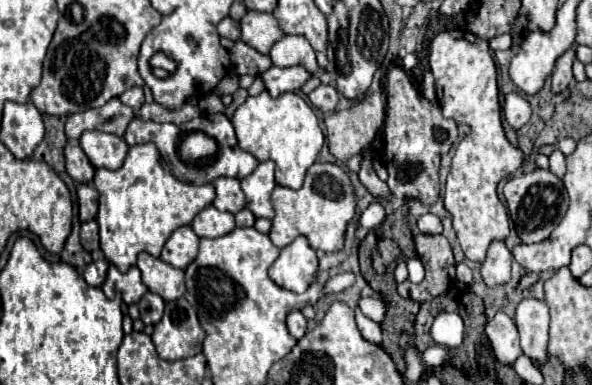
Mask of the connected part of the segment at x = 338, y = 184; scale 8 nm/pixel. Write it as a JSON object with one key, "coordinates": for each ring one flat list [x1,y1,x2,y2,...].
{"coordinates":[[314,163,306,171,304,185,298,191,276,185,272,191,272,205,276,215,272,219,270,239,276,247,282,249,298,235,304,235,316,251,338,251,344,243,346,225,354,217,356,199,350,179,342,167,334,163]]}

